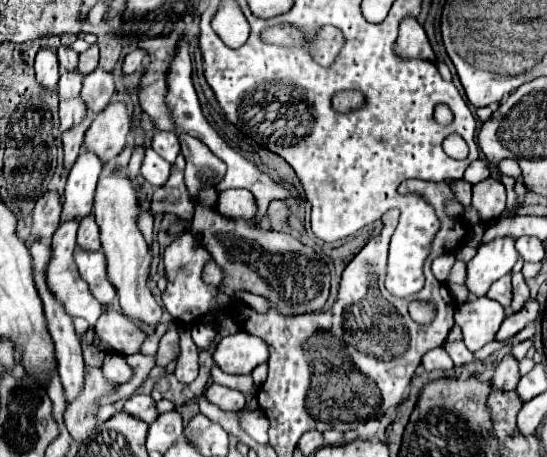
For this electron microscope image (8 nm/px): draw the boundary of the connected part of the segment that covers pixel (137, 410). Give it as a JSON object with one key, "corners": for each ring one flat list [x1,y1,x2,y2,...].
{"corners":[[136,393,130,399,126,399,124,411,134,415,136,419,142,419,144,423,152,423,158,417,156,401,150,395,144,395,144,393]]}

